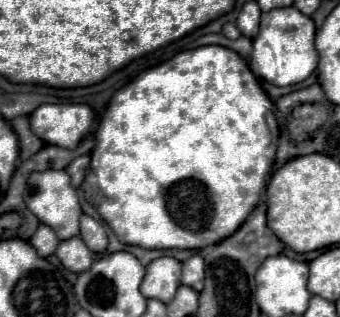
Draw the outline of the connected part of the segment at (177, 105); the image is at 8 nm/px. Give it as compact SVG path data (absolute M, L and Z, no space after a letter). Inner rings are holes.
M211 44L181 52L115 92L95 133L97 144L81 190L125 244L157 250L197 250L217 244L247 220L265 189L277 150L277 142L271 141L279 139L271 106L259 80L235 50Z

